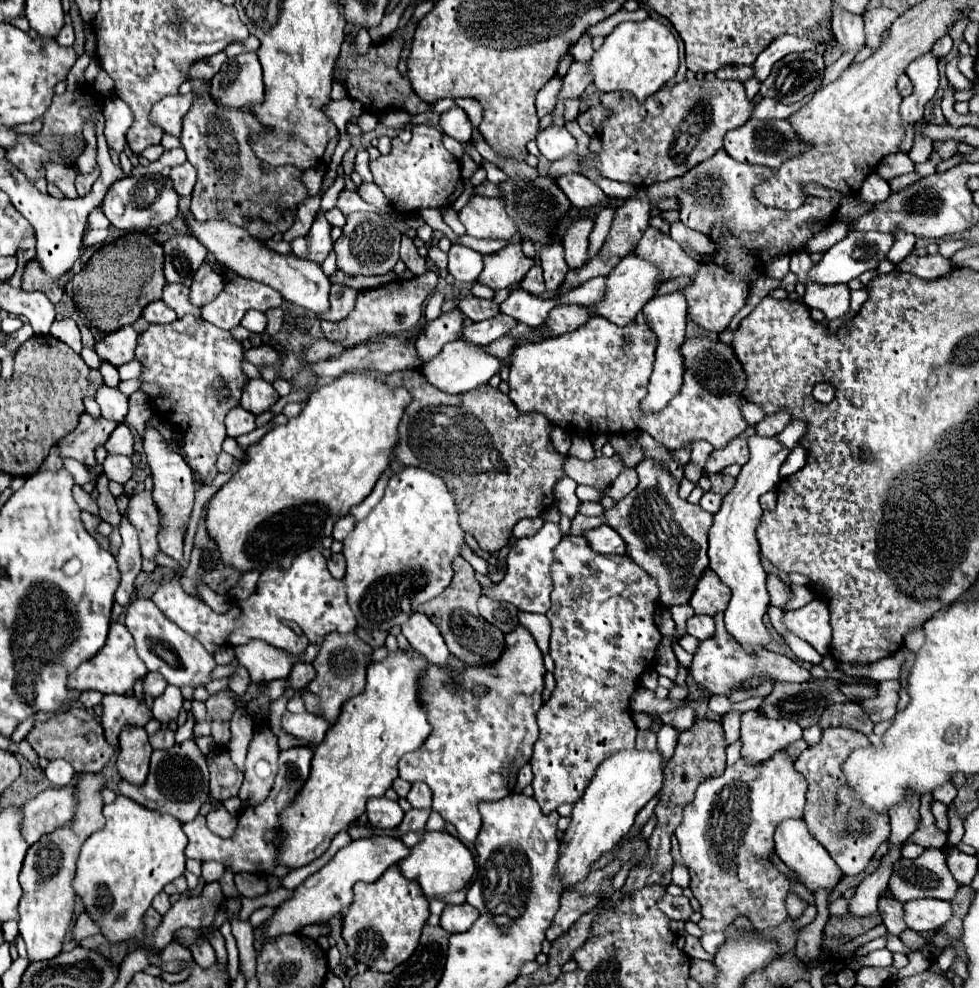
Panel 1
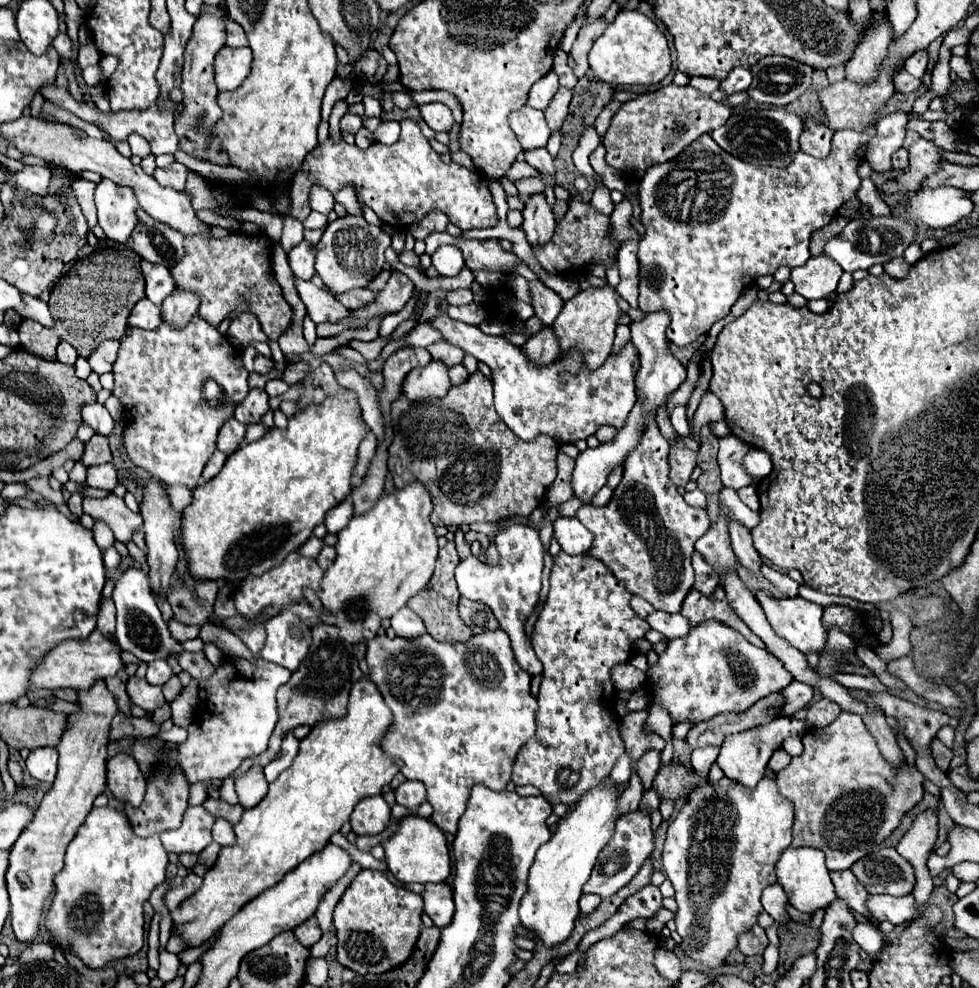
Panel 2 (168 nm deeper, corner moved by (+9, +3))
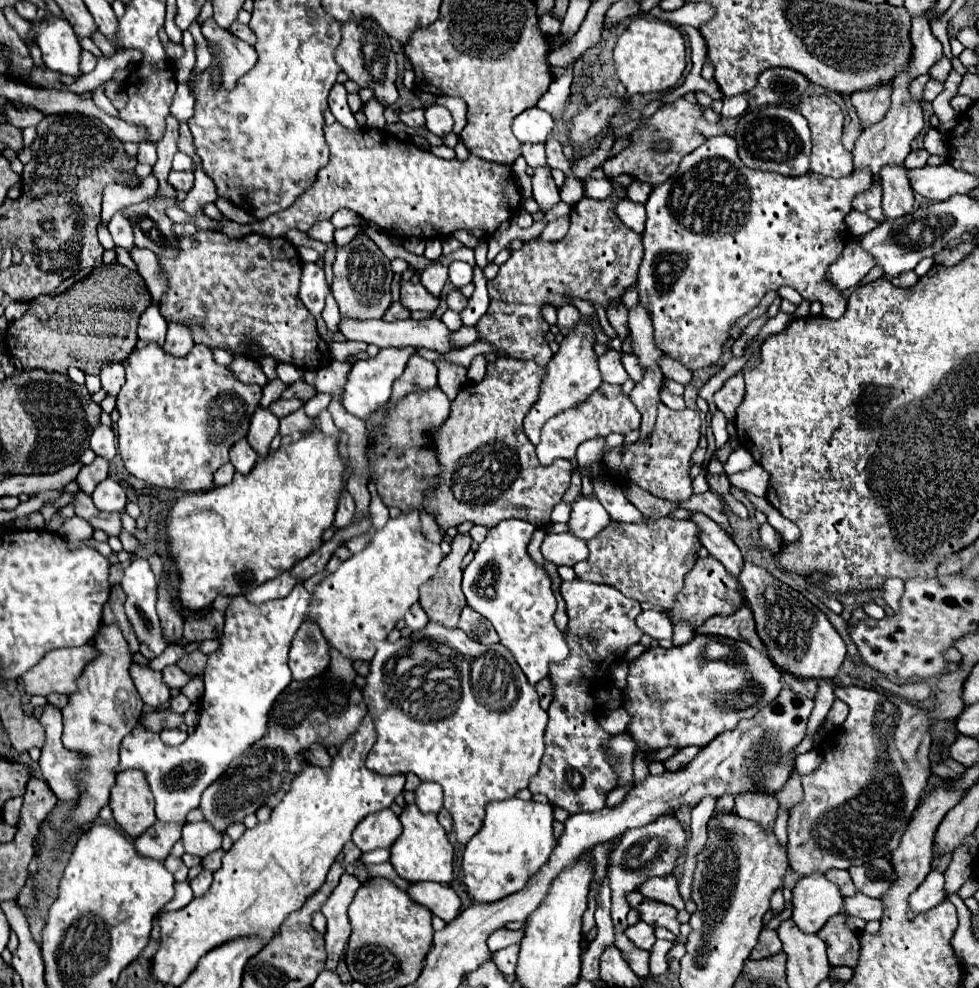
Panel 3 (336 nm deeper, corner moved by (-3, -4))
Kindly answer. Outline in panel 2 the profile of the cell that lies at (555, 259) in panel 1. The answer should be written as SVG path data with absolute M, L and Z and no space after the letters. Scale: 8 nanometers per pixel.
M533 194L529 196L529 200L525 202L523 208L523 230L527 234L527 240L531 244L531 248L541 248L545 246L555 232L557 220L549 208L549 204L545 202L543 194Z

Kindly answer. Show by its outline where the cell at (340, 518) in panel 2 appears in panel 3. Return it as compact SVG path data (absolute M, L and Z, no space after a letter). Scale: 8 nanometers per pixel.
M347 489L341 491L341 495L339 495L337 501L339 501L339 507L337 507L337 513L335 513L335 523L333 523L333 529L335 529L335 531L347 527L347 525L351 523L353 515L355 515L355 501L353 501L353 497L347 493Z

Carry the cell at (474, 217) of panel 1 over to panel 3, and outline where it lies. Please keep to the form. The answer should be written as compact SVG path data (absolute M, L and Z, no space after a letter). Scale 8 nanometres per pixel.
M333 123L325 125L323 133L331 149L329 163L319 169L317 179L301 199L289 209L247 225L223 217L217 231L229 239L241 239L249 233L285 237L289 229L307 231L313 223L331 219L335 211L351 209L395 239L435 239L447 237L459 229L487 239L511 217L511 199L515 199L515 211L523 201L511 167L501 167L501 163L489 163L477 159L477 155L469 155L465 161L447 161L417 147L409 139L397 139L387 129L363 127L351 131L341 123Z

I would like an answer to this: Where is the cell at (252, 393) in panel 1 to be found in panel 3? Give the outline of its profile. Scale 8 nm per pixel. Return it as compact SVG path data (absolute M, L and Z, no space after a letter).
M257 407L255 415L251 419L247 441L255 449L255 453L259 457L263 457L265 453L269 453L269 443L273 441L277 431L279 431L279 419L269 409Z

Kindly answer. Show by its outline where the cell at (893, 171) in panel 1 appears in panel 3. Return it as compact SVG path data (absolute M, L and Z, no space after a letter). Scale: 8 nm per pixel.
M917 149L917 151L911 151L905 159L905 167L907 169L917 169L917 167L925 167L927 165L927 159L929 159L929 151L927 149Z

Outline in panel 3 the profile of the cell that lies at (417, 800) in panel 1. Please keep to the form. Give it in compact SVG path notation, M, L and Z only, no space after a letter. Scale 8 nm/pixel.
M421 783L415 795L417 795L415 805L423 813L439 813L439 809L443 807L443 791L437 783Z

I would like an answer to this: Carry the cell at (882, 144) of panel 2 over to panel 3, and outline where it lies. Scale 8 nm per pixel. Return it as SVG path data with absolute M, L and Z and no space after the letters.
M887 165L881 171L885 219L897 219L913 209L913 191L903 165Z

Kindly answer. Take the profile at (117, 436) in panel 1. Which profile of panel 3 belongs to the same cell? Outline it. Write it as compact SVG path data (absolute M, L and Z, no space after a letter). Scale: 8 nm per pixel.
M97 457L91 465L83 467L83 469L79 471L79 475L75 477L79 489L81 489L83 493L91 495L91 493L95 491L95 487L107 477L107 469L109 469L109 463L107 463L105 459L101 459L101 457Z

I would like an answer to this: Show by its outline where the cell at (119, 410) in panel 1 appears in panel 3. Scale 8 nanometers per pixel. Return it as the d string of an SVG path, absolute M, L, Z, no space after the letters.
M99 425L93 435L91 435L91 449L95 451L97 457L111 461L117 453L117 437L111 427Z

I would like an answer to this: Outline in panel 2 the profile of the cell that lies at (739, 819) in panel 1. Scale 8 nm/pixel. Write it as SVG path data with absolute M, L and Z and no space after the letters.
M763 776L753 790L733 784L729 778L721 778L719 782L707 782L689 794L687 804L683 804L677 818L667 828L667 840L663 848L663 868L667 878L673 882L675 900L679 906L675 924L679 936L683 938L681 948L689 956L701 960L709 968L715 968L737 946L737 934L757 924L757 918L763 910L761 892L769 884L777 882L775 862L781 850L791 844L793 820L795 816L791 800L781 796L777 782L769 776Z

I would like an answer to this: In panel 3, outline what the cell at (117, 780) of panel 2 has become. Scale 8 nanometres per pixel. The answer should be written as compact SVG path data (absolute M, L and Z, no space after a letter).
M123 771L111 789L109 807L117 825L133 839L137 839L149 825L155 823L155 799L147 787L141 771Z

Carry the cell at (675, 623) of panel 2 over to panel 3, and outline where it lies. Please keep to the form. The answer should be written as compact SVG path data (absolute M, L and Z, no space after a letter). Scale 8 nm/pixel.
M641 611L635 619L637 627L651 635L653 639L671 639L673 637L673 625L661 611Z

